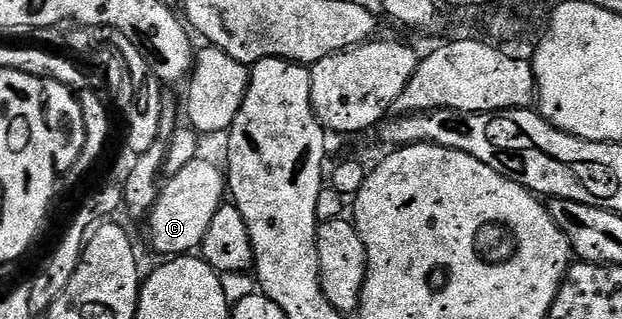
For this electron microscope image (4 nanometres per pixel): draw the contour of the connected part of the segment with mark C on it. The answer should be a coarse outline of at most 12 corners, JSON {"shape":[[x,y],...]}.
{"shape":[[210,159],[161,184],[149,212],[162,257],[197,252],[228,195]]}

